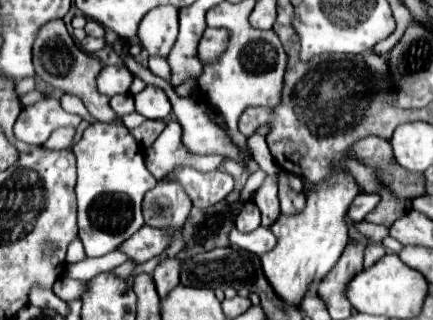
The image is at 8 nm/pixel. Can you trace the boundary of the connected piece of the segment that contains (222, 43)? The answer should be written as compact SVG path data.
M208 27L204 31L204 37L200 39L198 45L198 57L202 63L214 63L228 47L230 41L230 31L228 29L216 29Z

